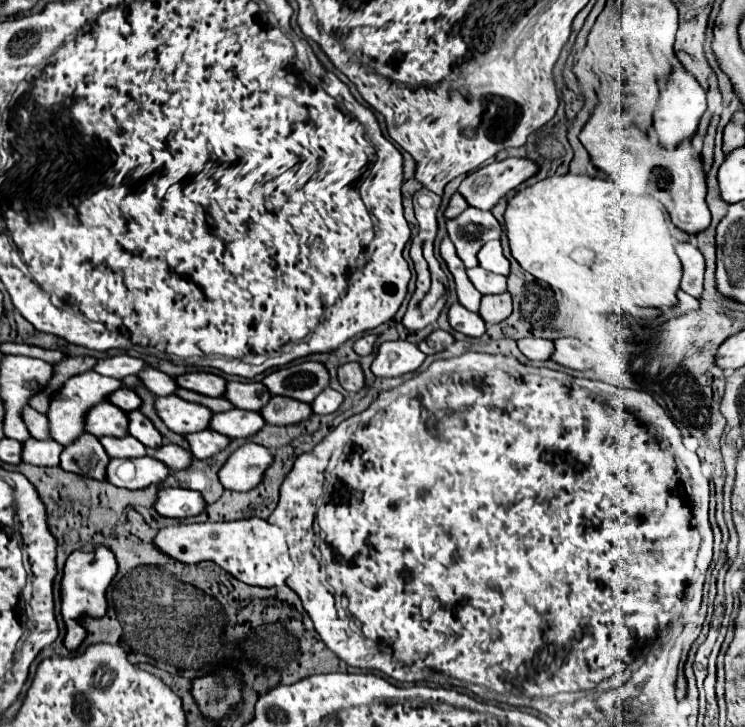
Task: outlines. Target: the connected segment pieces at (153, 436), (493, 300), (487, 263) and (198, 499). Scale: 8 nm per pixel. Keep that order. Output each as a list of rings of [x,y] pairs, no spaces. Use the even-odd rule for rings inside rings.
[[[128,412],[128,434],[134,436],[136,440],[140,440],[146,448],[158,448],[162,444],[162,436],[160,432],[152,426],[152,422],[140,412]]]
[[[508,292],[504,294],[494,294],[494,296],[482,296],[480,310],[478,314],[486,324],[496,324],[502,322],[510,316],[512,312],[512,298]]]
[[[500,240],[486,242],[478,252],[478,262],[484,270],[490,270],[490,272],[496,272],[502,276],[508,276],[508,272],[510,272],[510,262],[502,254]]]
[[[160,488],[154,508],[164,518],[188,518],[204,510],[204,498],[194,490],[184,488]]]

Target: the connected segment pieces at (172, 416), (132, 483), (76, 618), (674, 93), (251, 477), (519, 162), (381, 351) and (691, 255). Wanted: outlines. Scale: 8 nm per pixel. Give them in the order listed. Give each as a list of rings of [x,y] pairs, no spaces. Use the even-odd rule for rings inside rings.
[[[160,396],[154,400],[154,408],[162,422],[176,434],[190,434],[208,428],[212,412],[194,402],[186,402],[178,396]]]
[[[152,456],[110,458],[110,464],[106,466],[106,482],[128,490],[138,490],[150,484],[158,484],[166,476],[168,468]]]
[[[96,548],[90,554],[74,552],[66,560],[62,580],[60,580],[60,602],[62,602],[60,614],[62,614],[62,620],[66,624],[64,646],[68,650],[76,650],[86,636],[86,630],[82,624],[84,616],[94,616],[94,618],[104,616],[104,612],[106,612],[106,588],[110,586],[116,570],[118,570],[116,558],[108,548]]]
[[[674,68],[666,78],[666,86],[658,96],[654,110],[654,128],[658,140],[664,148],[676,148],[684,138],[692,138],[698,130],[698,122],[706,110],[706,92],[698,84],[698,80],[686,72],[684,68]]]
[[[244,444],[228,456],[218,470],[218,480],[226,490],[246,492],[258,486],[264,470],[272,464],[272,454],[260,444]]]
[[[528,158],[496,160],[468,174],[460,182],[458,192],[464,196],[468,206],[478,210],[490,210],[506,192],[514,190],[526,178],[534,176],[536,170],[538,166]]]
[[[406,340],[382,342],[372,362],[372,372],[374,376],[382,376],[382,378],[402,376],[408,372],[416,372],[418,366],[424,362],[424,358],[426,354],[422,354],[418,346],[412,342]]]
[[[678,242],[676,254],[682,262],[682,282],[680,288],[694,298],[702,294],[702,280],[704,280],[704,256],[700,250],[690,242]]]

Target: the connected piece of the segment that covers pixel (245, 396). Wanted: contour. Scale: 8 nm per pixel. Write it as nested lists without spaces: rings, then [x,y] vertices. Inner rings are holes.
[[[226,382],[226,390],[224,390],[224,398],[230,400],[234,404],[234,408],[240,410],[260,410],[262,406],[268,404],[268,400],[272,398],[270,392],[266,390],[266,386],[262,382]]]

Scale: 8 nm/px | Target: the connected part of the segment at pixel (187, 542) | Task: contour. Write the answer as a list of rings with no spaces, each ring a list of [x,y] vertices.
[[[262,518],[166,526],[154,536],[154,546],[162,554],[182,564],[198,564],[204,560],[212,560],[226,572],[230,572],[234,578],[262,588],[282,586],[292,572],[292,560],[288,556],[284,532]]]

